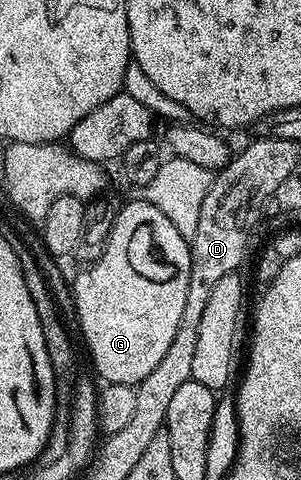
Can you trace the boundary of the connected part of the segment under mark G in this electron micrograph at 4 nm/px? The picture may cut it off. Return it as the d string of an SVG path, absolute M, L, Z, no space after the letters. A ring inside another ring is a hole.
M134 198L130 204L129 201L122 203L103 254L92 264L82 267L82 272L73 280L73 304L77 307L77 320L81 323L85 344L89 347L88 359L96 375L102 376L102 381L136 386L159 366L163 354L167 354L167 346L171 346L171 338L175 338L175 330L179 330L179 318L183 318L190 268L189 241L175 230L163 210L155 210L155 206L140 198Z

